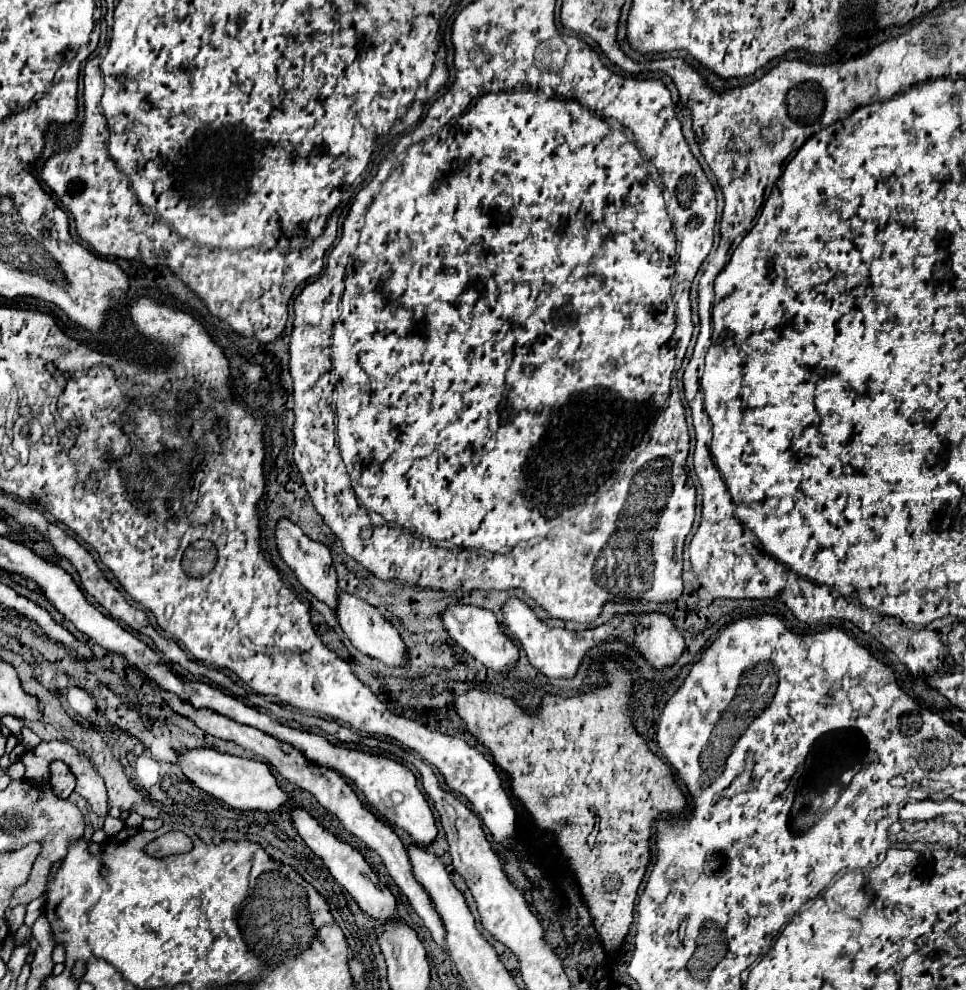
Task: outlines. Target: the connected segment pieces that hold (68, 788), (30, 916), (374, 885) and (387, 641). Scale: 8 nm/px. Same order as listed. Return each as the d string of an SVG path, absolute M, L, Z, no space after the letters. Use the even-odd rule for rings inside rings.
M52 762L50 766L50 786L60 798L68 798L76 786L76 778L64 762Z
M46 894L40 896L38 900L34 900L34 902L30 902L30 904L26 906L26 916L24 916L24 924L26 924L26 926L32 926L32 924L36 922L36 918L42 914L44 898L46 898Z
M292 806L290 808L290 820L292 820L292 826L296 828L296 832L300 834L300 838L306 842L306 846L324 862L324 866L330 870L330 874L334 876L334 880L338 884L342 884L350 896L358 902L358 906L372 918L376 918L378 922L386 922L386 918L394 918L396 916L396 898L392 896L392 892L380 884L380 880L376 878L376 874L372 872L372 868L366 864L364 856L354 850L350 844L338 840L332 832L324 830L316 818L302 806Z
M340 594L340 602L338 602L338 610L336 610L338 622L344 630L344 634L350 638L352 646L358 648L362 654L384 662L386 666L408 666L408 650L406 644L402 642L398 630L384 620L384 616L370 604L366 604L364 600L360 600L358 596L352 594Z

